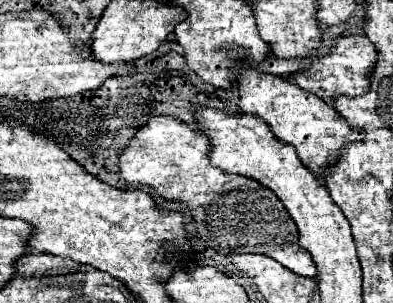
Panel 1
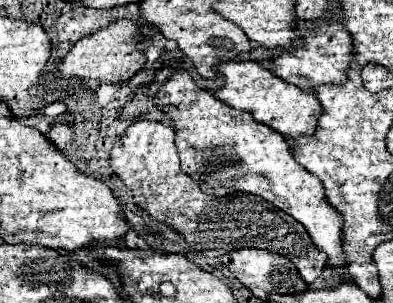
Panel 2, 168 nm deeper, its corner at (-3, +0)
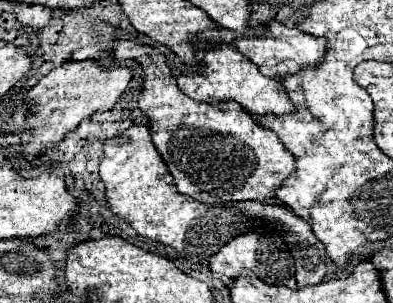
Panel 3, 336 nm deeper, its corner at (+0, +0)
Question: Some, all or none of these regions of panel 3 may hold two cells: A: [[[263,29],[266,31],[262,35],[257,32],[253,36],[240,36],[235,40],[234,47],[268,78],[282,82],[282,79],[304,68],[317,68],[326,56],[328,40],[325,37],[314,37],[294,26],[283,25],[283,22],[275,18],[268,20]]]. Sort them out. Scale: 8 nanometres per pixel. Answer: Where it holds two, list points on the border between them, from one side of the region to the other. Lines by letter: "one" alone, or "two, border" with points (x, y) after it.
A: one

